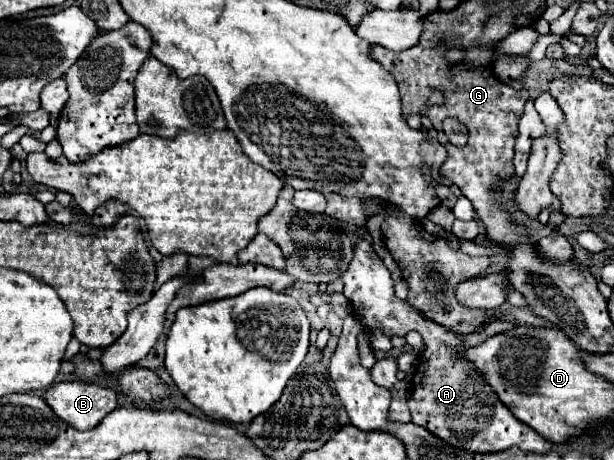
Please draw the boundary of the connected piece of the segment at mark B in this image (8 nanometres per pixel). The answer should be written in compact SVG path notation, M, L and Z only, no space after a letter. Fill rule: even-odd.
M82 381L54 383L44 399L62 421L80 431L94 429L118 405L114 389Z

